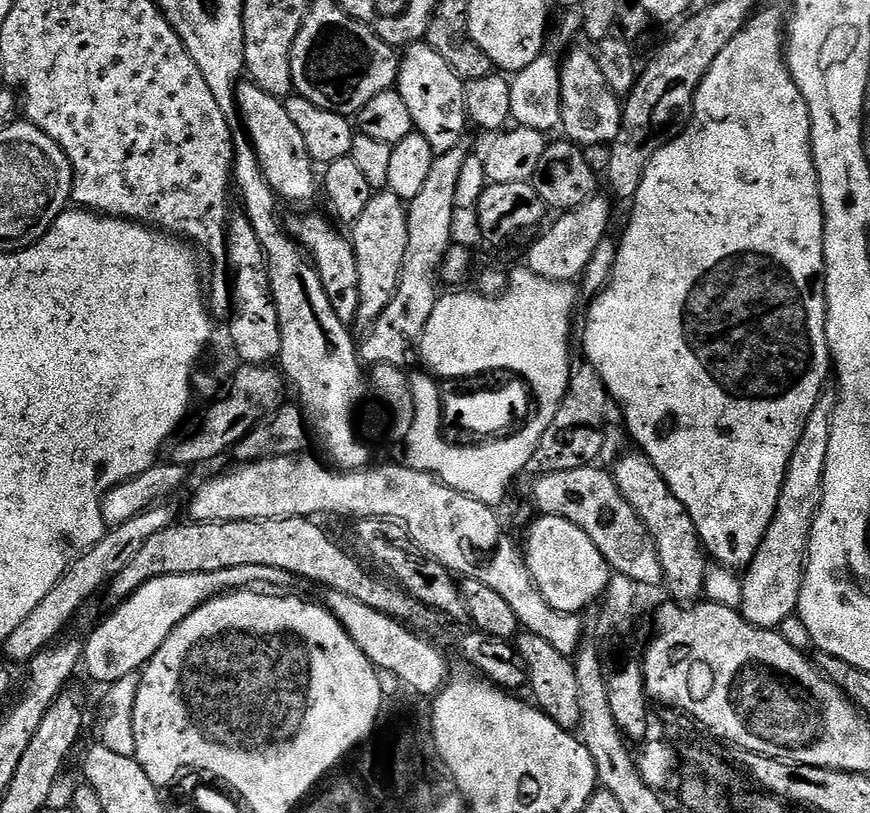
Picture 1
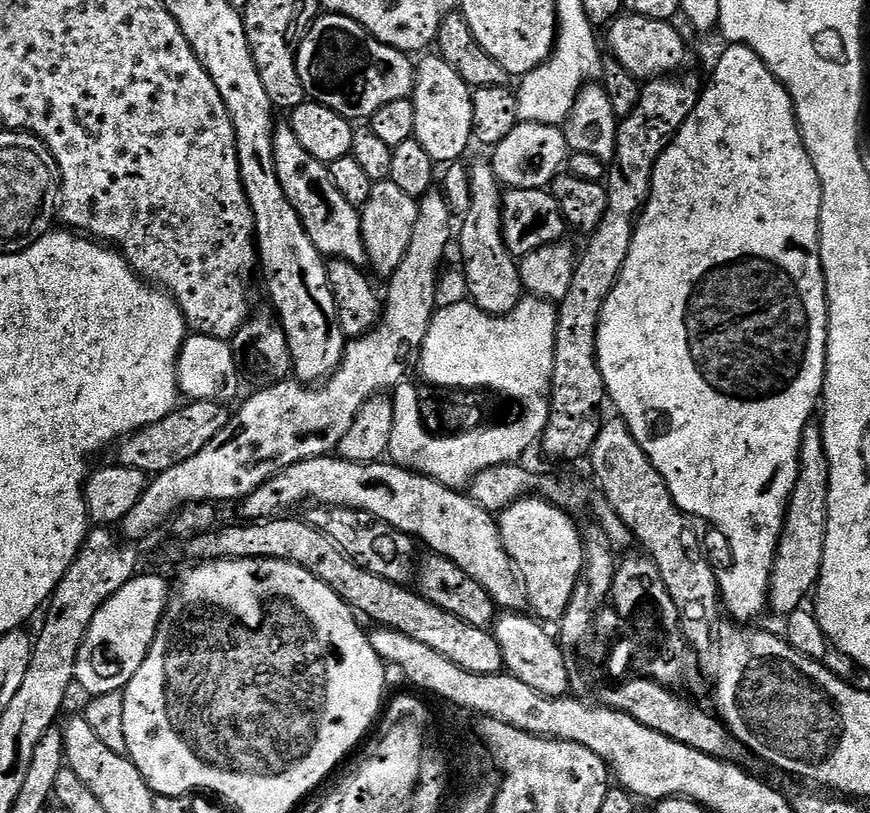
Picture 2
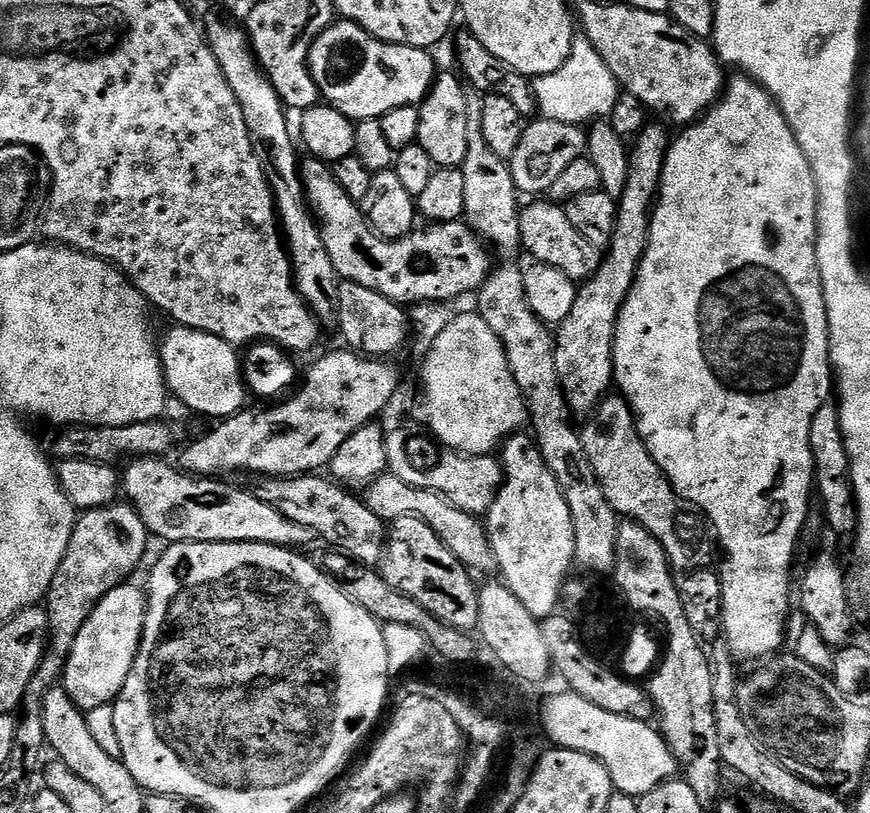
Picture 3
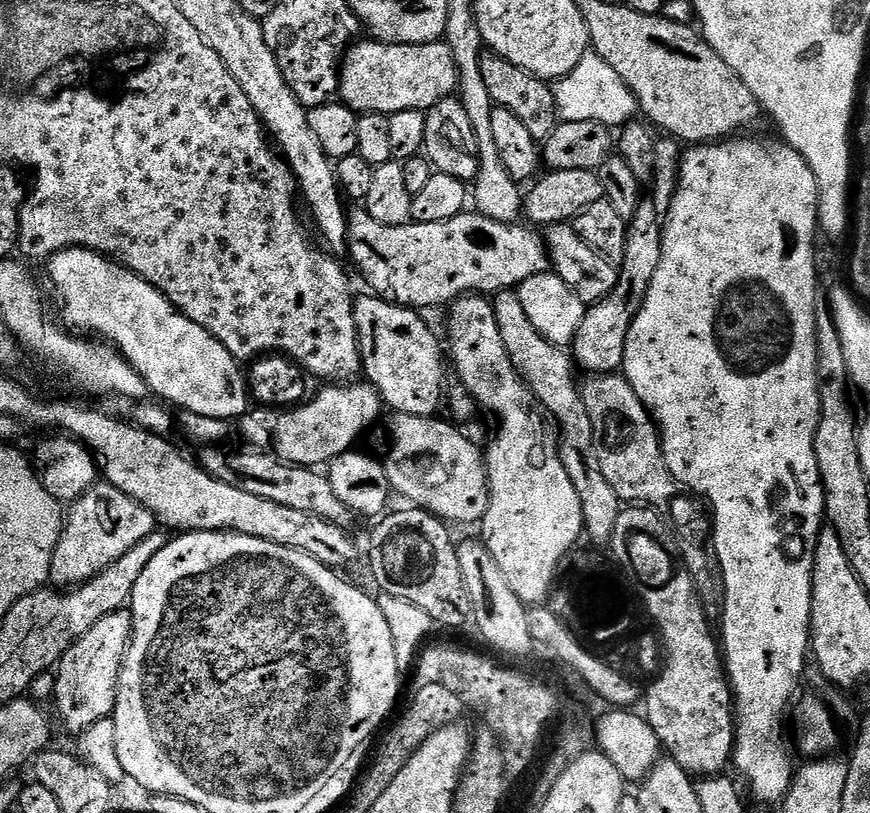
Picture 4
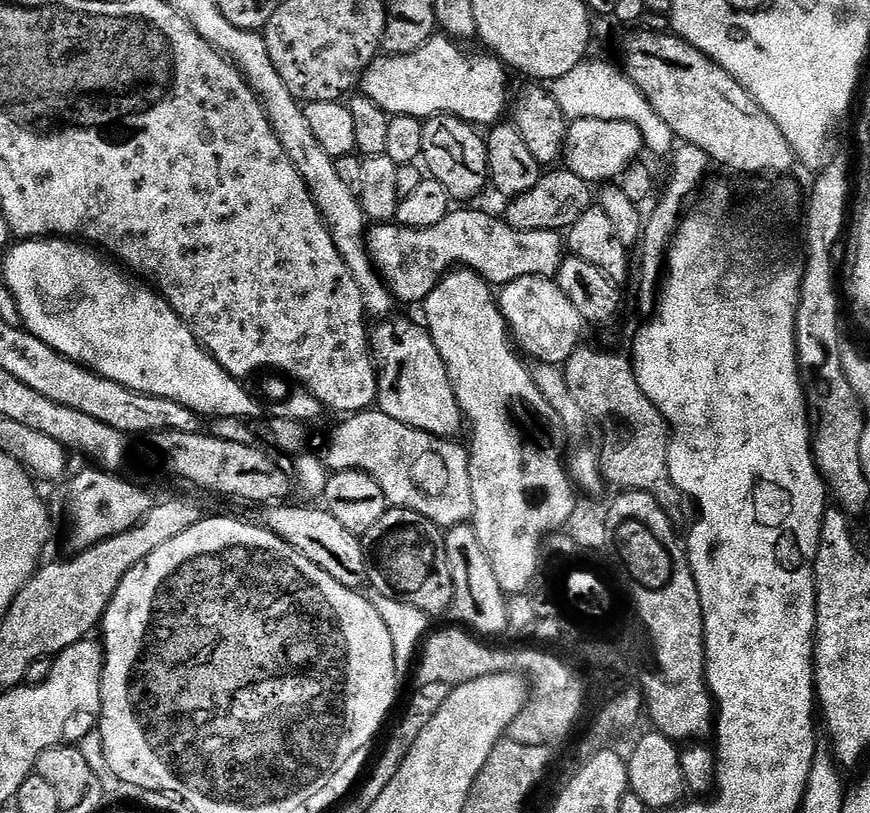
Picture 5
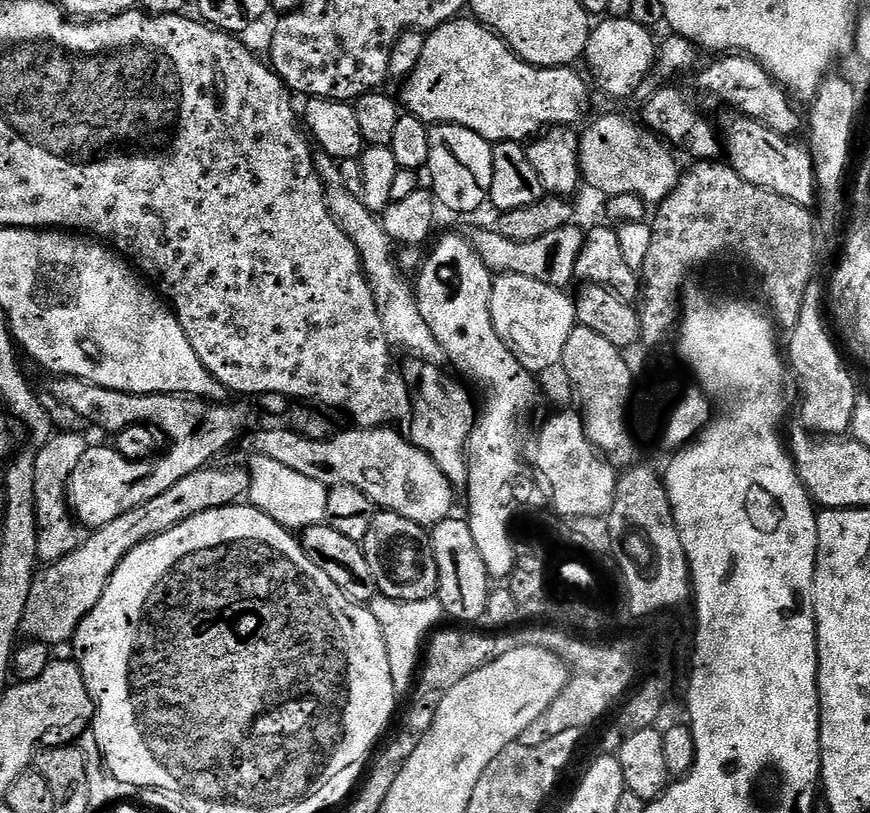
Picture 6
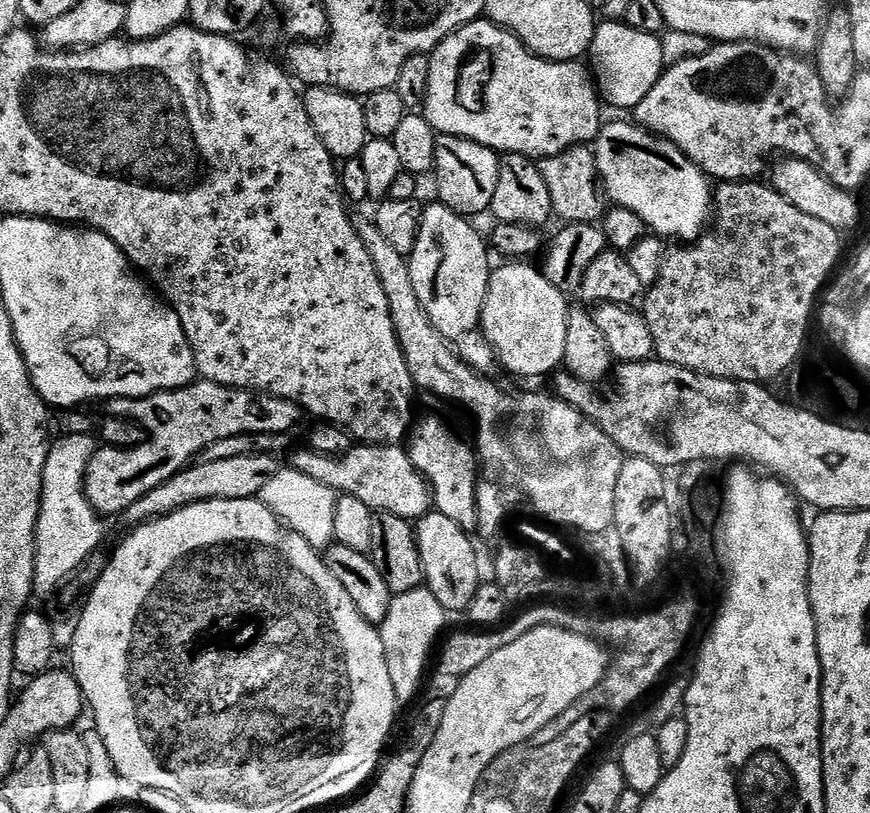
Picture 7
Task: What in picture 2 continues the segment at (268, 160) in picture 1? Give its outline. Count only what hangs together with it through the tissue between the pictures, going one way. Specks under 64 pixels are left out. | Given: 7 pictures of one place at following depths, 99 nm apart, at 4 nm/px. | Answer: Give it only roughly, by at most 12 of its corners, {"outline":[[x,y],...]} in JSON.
{"outline":[[276,125],[274,164],[326,258],[367,269],[360,212],[328,165]]}

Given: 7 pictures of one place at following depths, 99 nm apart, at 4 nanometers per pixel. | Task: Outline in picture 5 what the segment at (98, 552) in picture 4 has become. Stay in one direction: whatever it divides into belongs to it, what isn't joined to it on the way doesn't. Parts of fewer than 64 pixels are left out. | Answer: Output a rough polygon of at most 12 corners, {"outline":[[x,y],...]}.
{"outline":[[103,469],[75,476],[68,544],[84,552],[135,528],[154,506]]}

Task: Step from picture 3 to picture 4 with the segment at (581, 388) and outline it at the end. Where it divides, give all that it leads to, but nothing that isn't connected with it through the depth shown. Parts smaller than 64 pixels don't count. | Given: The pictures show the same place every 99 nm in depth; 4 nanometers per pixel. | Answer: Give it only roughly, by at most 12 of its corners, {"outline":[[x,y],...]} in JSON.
{"outline":[[662,212],[627,221],[614,290],[570,345],[584,374],[619,373],[626,334],[662,262]]}

